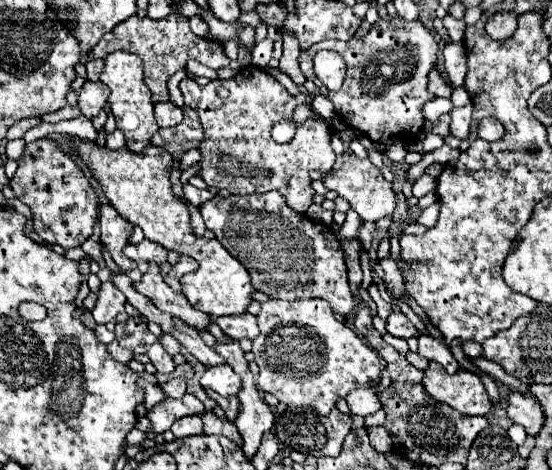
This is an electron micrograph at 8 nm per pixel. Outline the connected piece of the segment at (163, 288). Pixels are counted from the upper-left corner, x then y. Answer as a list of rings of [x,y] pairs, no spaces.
[[[150,264],[148,270],[142,274],[140,282],[132,284],[140,294],[144,294],[146,298],[150,298],[154,302],[156,308],[160,308],[162,312],[168,312],[172,316],[180,316],[180,320],[184,320],[186,324],[190,324],[196,330],[204,330],[208,326],[210,316],[196,310],[188,298],[182,292],[174,292],[164,280],[162,274],[158,270],[158,264]]]

